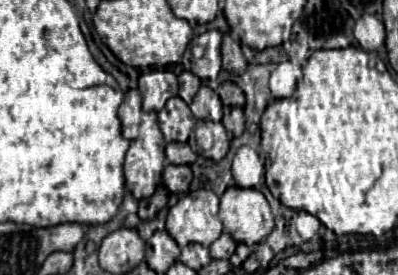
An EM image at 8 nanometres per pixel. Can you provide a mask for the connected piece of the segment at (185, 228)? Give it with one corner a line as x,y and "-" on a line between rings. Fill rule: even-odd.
198,189
184,195
174,207
170,207
166,231
180,247
186,247
188,243
210,247
210,243
222,233
216,193

